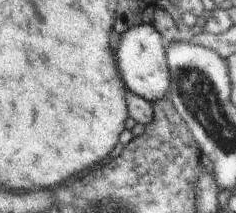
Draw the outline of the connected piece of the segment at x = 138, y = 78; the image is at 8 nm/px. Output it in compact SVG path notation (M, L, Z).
M153 24L135 25L119 34L119 47L115 49L115 57L122 82L128 91L152 103L166 97L171 85L166 54L168 46Z

